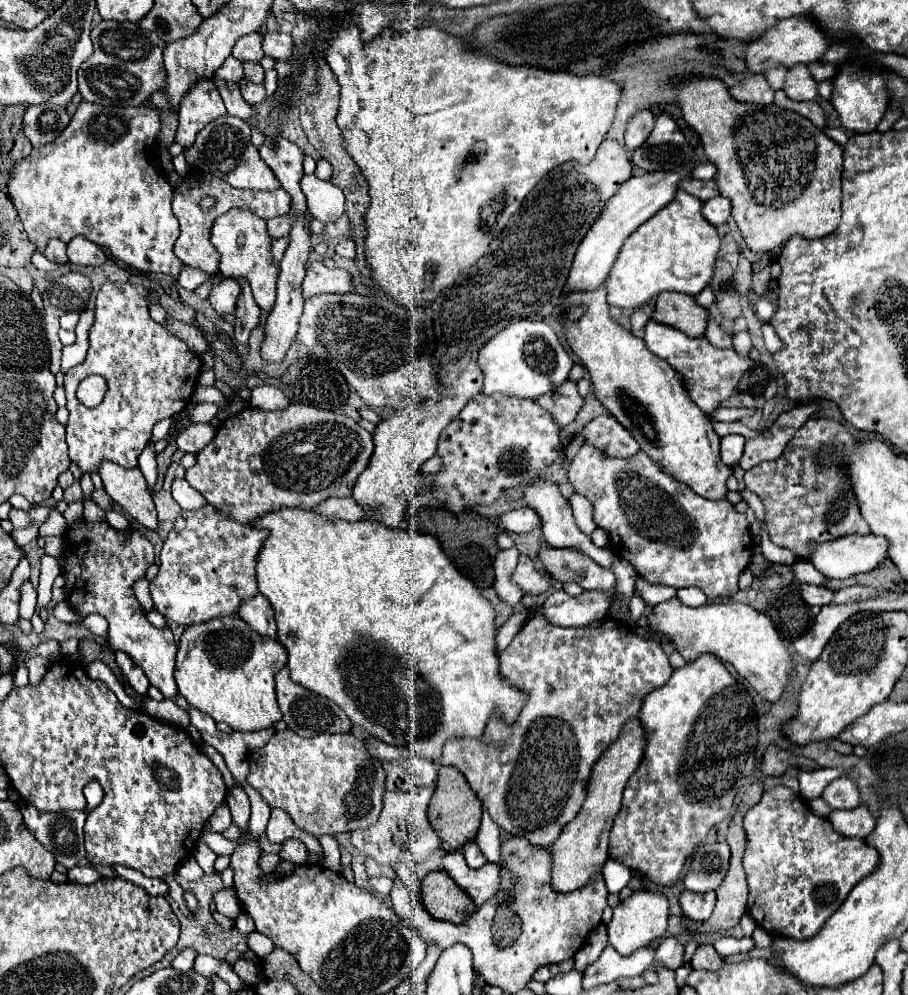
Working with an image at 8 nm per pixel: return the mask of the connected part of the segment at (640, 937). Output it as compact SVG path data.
M638 891L614 907L614 917L610 921L610 945L620 951L620 955L630 955L640 947L650 945L666 933L668 925L668 899L662 893Z

